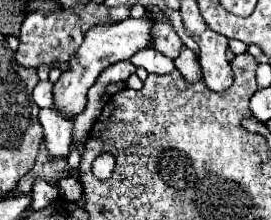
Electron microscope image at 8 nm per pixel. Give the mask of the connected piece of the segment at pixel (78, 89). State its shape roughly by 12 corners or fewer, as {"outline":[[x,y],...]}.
{"outline":[[145,17],[93,25],[55,83],[79,115],[99,73],[151,43]]}

